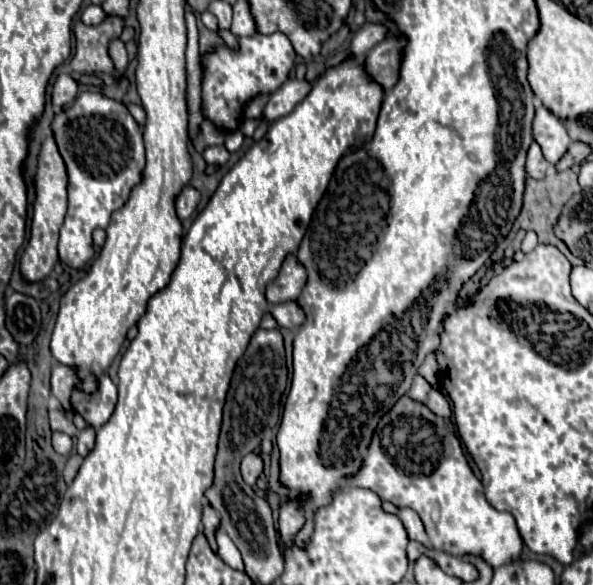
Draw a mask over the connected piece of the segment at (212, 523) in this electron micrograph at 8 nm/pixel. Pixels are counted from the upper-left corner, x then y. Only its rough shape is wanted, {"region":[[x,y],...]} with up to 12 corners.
{"region":[[210,505],[204,507],[204,535],[216,551],[214,533],[218,529],[218,515]]}

